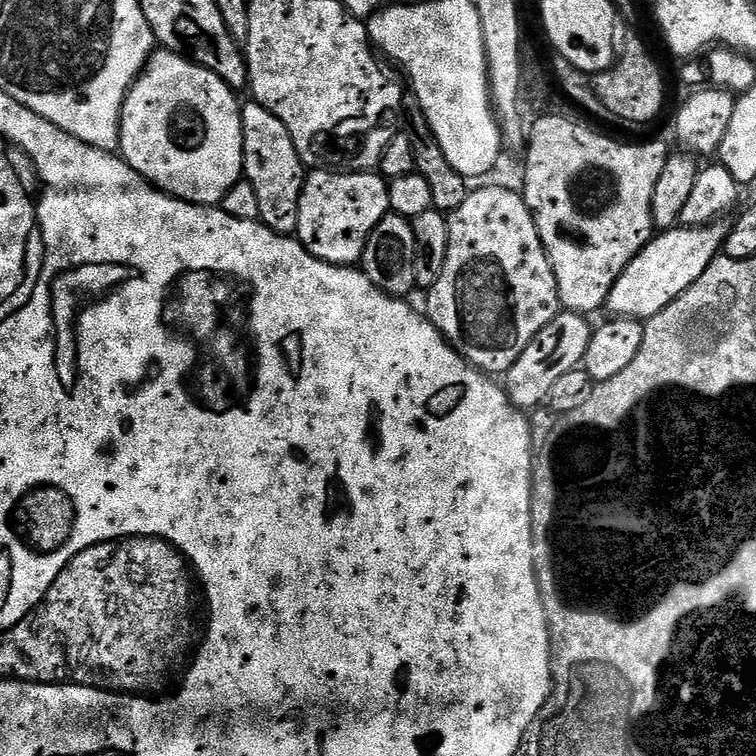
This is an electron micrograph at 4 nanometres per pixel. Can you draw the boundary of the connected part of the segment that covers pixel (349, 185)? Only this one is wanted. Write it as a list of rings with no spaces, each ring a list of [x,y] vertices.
[[[312,170],[304,181],[295,235],[320,260],[352,266],[359,261],[374,226],[389,212],[388,181],[375,171]]]

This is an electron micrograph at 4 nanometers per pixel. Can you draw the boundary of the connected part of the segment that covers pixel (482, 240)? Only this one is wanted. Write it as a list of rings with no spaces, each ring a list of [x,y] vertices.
[[[496,184],[473,187],[466,202],[458,210],[447,213],[447,217],[450,246],[446,250],[446,266],[442,266],[438,282],[427,289],[426,315],[468,363],[485,374],[507,374],[510,366],[518,362],[522,350],[562,311],[558,282],[542,246],[538,226],[521,193]]]

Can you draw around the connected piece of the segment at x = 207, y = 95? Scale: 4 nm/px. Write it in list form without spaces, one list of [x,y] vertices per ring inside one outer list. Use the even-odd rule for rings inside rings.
[[[167,50],[153,51],[144,64],[144,69],[137,76],[132,84],[131,90],[126,94],[124,105],[120,111],[120,146],[119,155],[129,164],[134,171],[150,184],[156,185],[161,192],[175,196],[178,200],[185,200],[191,204],[207,204],[209,206],[219,206],[222,198],[226,198],[226,193],[230,186],[234,186],[244,175],[244,139],[242,138],[242,118],[240,117],[241,101],[236,101],[237,93],[228,87],[218,74],[203,68],[201,64],[195,64],[192,60],[187,60],[184,56],[179,56],[177,52]]]

